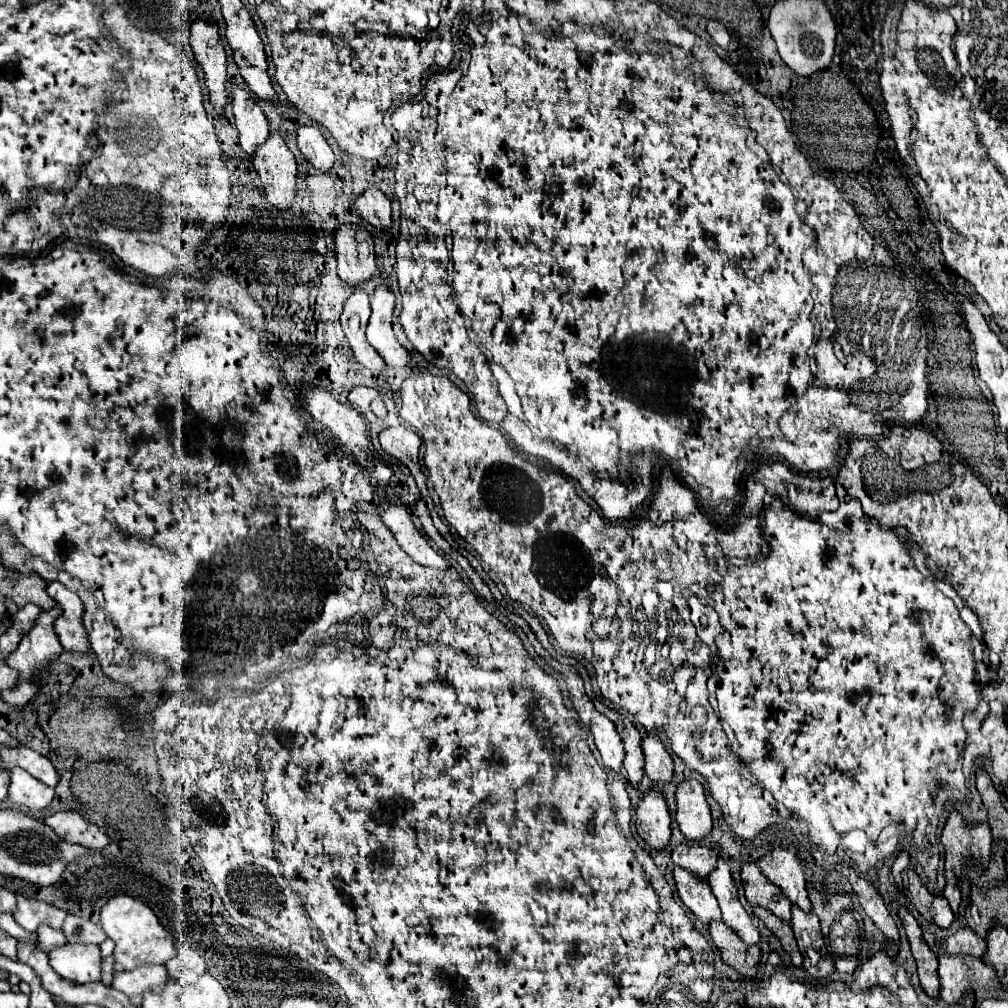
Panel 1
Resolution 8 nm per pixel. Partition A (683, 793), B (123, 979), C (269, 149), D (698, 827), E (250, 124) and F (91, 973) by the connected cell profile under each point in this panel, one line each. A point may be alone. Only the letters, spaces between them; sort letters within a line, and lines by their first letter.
A D
B
C
E
F

